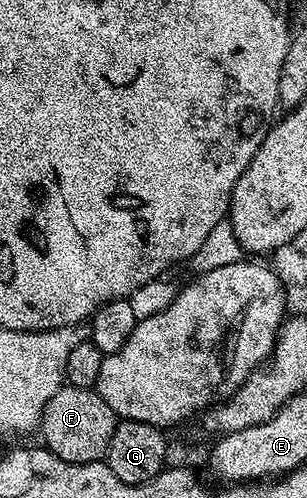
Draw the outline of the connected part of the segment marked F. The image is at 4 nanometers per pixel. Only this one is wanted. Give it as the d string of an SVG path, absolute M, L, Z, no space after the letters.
M60 387L43 410L41 420L42 442L47 450L53 452L61 461L70 463L97 463L106 456L109 441L115 432L117 416L109 405L90 387Z

